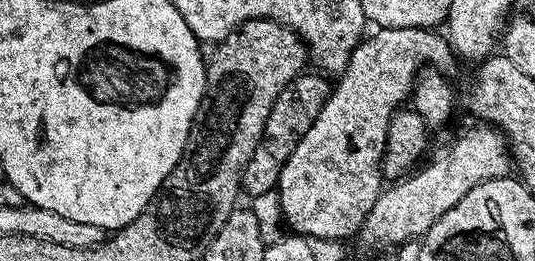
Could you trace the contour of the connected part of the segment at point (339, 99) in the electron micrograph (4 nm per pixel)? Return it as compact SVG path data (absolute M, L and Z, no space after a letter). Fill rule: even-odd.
M383 27L374 32L373 36L370 34L362 38L353 50L347 69L332 84L329 100L324 103L323 109L319 109L319 117L313 119L311 129L303 133L299 145L295 145L291 157L287 157L287 165L283 165L275 190L284 222L288 226L290 223L298 236L349 241L352 235L354 238L360 232L367 213L371 213L371 205L375 205L383 190L381 162L385 156L391 117L402 110L404 103L401 102L412 96L413 84L423 69L430 67L445 73L455 63L455 52L448 38L436 30L427 27Z

